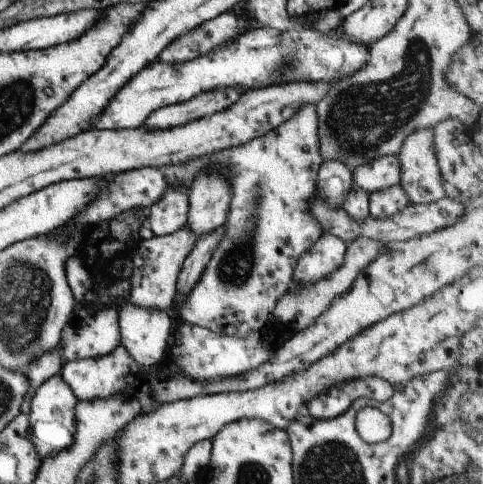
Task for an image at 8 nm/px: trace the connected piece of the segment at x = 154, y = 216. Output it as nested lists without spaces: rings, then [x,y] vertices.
[[[171,188],[148,210],[147,224],[155,237],[165,237],[187,225],[188,188]]]

